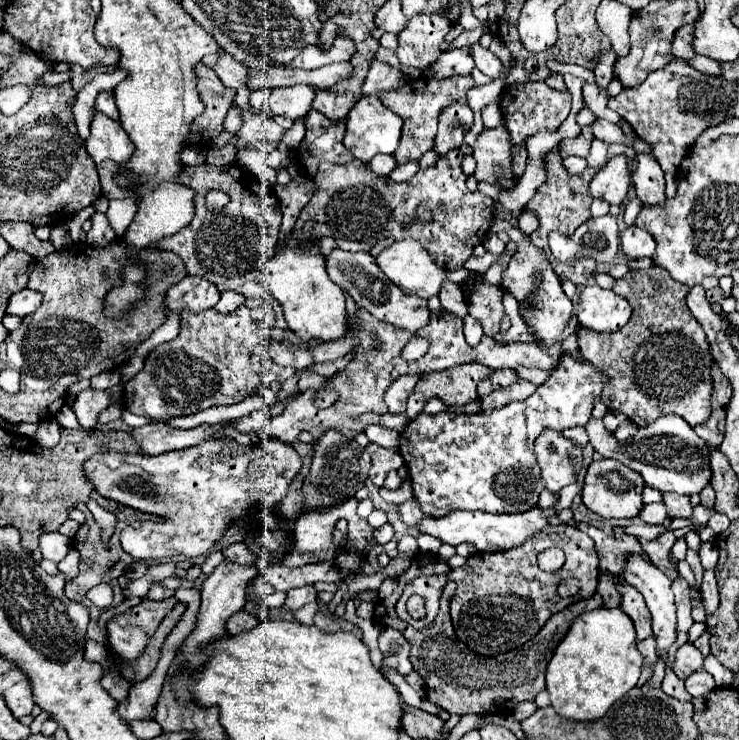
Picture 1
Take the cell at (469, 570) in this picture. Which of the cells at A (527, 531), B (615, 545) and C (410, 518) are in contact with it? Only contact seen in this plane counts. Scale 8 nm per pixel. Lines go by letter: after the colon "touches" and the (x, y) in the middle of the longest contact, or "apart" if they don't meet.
A: touches (516, 546)
B: touches (593, 542)
C: apart

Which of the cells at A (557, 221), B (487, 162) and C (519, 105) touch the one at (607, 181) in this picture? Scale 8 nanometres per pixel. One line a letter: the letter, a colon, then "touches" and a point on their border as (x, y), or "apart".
A: touches (589, 183)
B: apart
C: apart

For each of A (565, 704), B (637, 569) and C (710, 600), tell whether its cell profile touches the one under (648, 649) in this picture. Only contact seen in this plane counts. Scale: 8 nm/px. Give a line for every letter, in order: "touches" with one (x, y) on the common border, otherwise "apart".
A: touches (641, 663)
B: touches (655, 641)
C: apart

